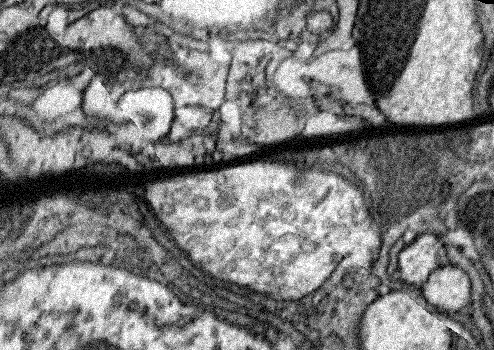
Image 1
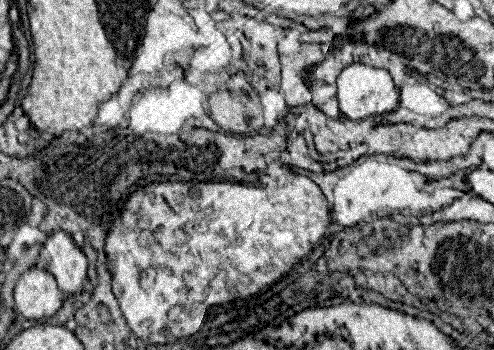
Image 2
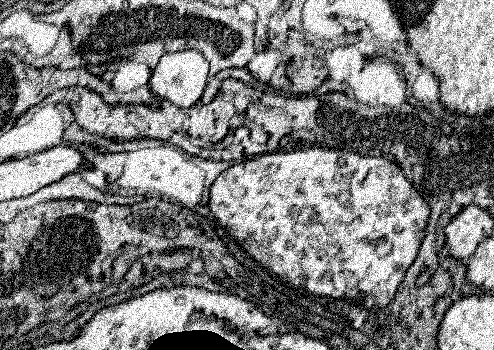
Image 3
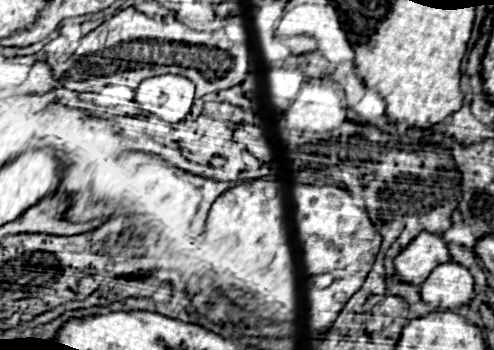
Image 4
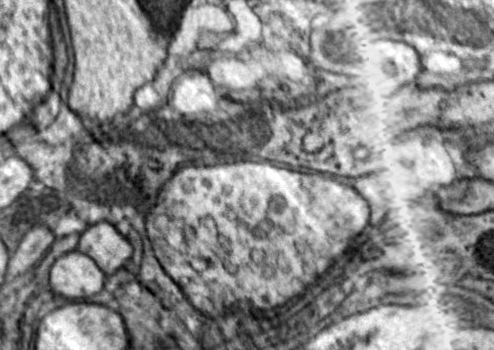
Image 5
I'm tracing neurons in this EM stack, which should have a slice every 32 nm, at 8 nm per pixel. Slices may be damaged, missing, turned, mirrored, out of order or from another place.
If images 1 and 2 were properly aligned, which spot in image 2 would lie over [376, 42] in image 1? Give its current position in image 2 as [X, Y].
[133, 5]

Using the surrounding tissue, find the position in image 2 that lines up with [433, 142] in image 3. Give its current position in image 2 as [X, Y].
[95, 158]

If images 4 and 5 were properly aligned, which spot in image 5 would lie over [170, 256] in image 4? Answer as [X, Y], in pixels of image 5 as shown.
[378, 261]

